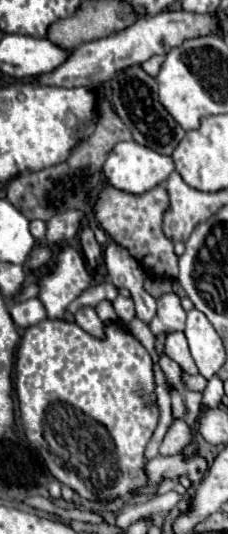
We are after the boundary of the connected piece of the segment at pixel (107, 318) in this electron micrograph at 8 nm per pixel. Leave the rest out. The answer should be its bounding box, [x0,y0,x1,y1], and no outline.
[95,301,119,323]

